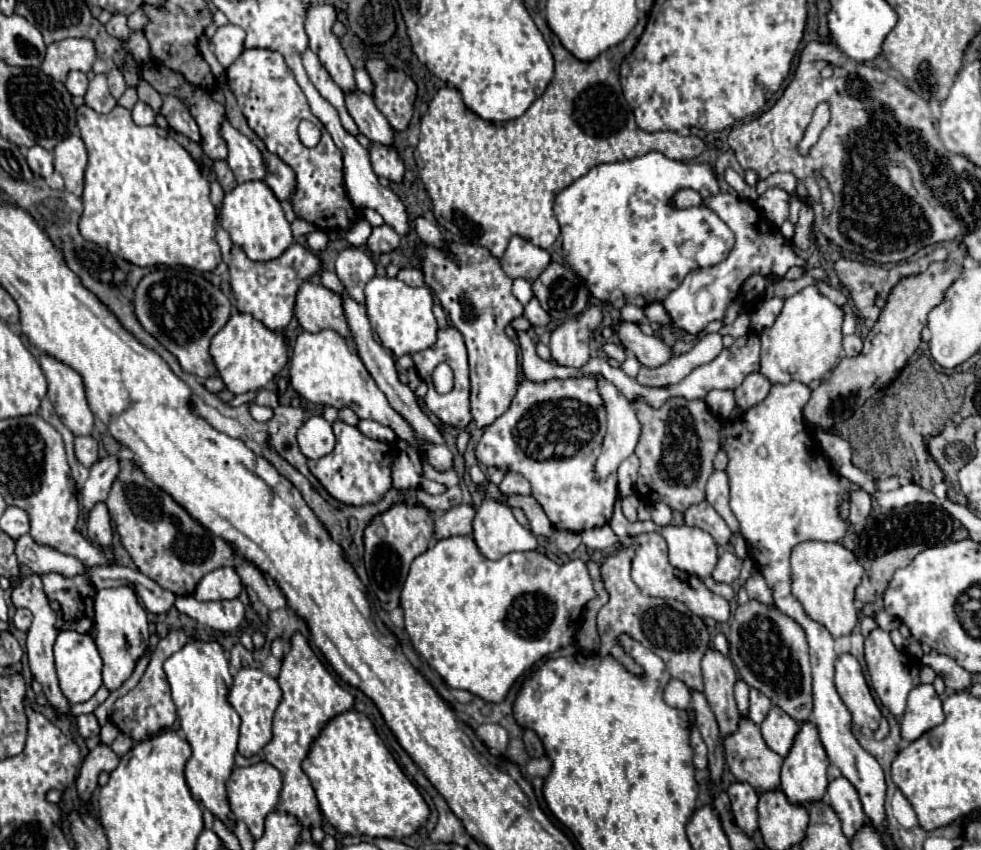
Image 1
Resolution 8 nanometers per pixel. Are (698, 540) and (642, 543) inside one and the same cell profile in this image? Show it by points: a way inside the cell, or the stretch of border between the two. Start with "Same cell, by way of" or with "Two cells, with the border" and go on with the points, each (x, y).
Two cells, with the border (609, 523), (613, 532), (619, 536), (637, 535), (639, 532), (658, 532), (666, 540), (669, 562), (675, 568), (698, 576), (703, 581)

